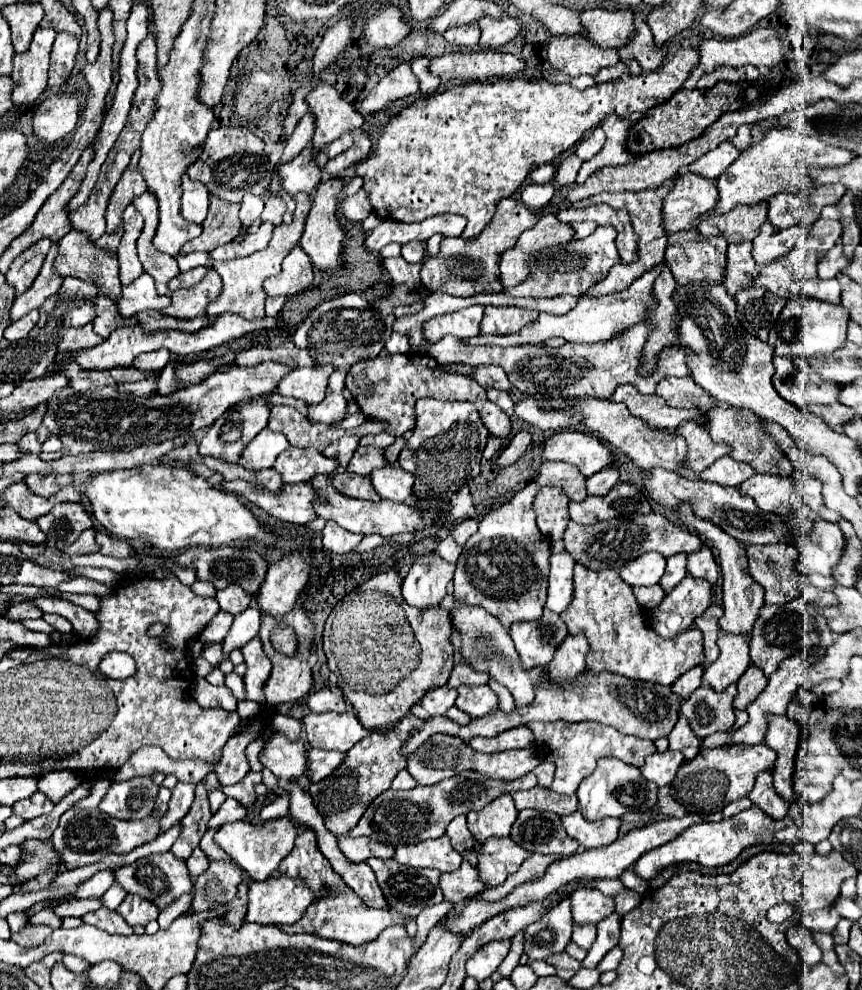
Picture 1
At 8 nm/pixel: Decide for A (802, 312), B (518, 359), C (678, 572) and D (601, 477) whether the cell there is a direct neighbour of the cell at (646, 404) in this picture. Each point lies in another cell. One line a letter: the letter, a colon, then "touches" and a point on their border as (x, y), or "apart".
A: apart
B: touches (632, 385)
C: apart
D: apart

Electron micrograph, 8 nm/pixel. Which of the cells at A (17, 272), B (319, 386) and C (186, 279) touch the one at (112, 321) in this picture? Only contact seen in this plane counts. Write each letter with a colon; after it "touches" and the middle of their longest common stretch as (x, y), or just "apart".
A: apart
B: apart
C: apart

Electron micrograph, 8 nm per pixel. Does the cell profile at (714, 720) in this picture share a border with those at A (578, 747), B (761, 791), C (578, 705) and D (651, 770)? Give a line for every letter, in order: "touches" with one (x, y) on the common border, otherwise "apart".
A: apart
B: apart
C: touches (681, 706)
D: apart

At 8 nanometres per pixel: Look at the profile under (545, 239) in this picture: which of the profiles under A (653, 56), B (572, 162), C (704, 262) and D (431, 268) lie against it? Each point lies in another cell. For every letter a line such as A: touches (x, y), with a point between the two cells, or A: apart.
A: apart
B: apart
C: apart
D: touches (497, 273)

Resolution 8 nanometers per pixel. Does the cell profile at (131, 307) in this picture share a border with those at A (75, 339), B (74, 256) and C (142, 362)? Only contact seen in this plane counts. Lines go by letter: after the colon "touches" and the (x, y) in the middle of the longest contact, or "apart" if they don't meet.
A: apart
B: touches (120, 295)
C: apart

